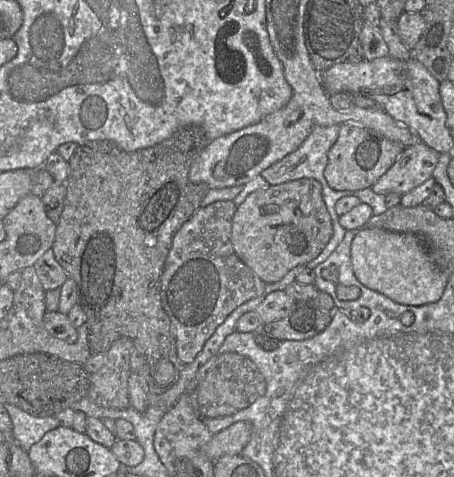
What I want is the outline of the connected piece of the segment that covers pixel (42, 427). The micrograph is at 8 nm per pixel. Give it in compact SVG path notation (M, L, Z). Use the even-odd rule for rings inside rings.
M1 405L5 407L12 420L15 442L27 453L48 431L59 427L59 421L55 417L36 417L16 406Z

